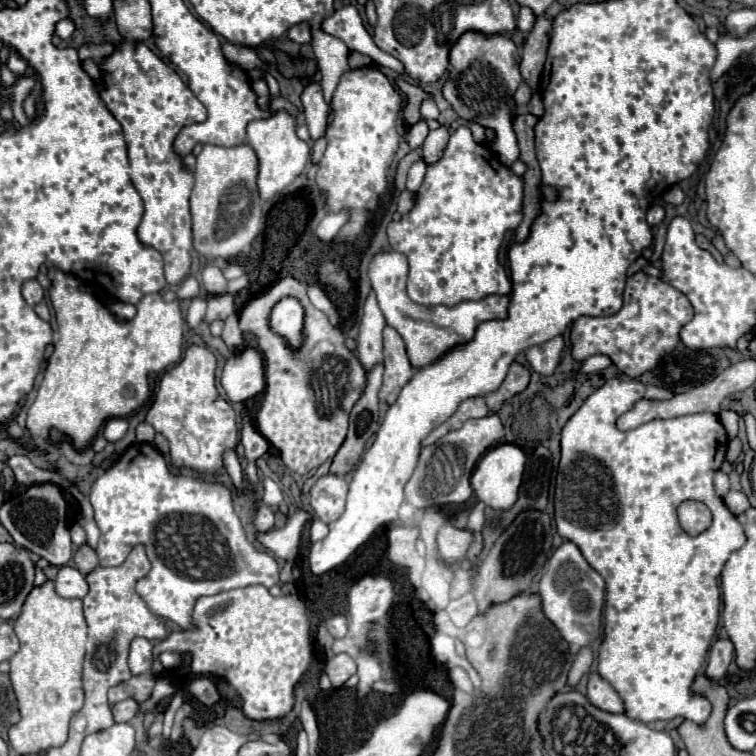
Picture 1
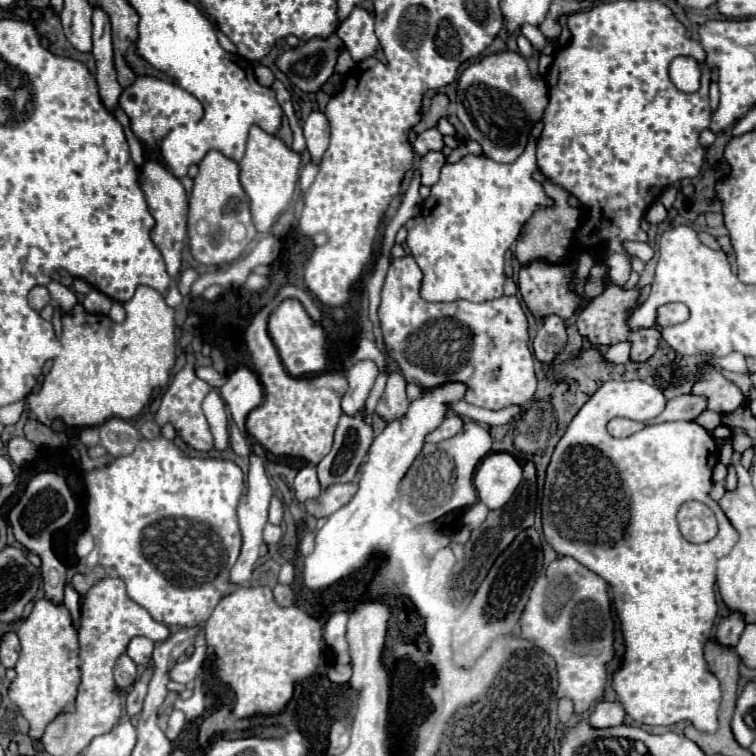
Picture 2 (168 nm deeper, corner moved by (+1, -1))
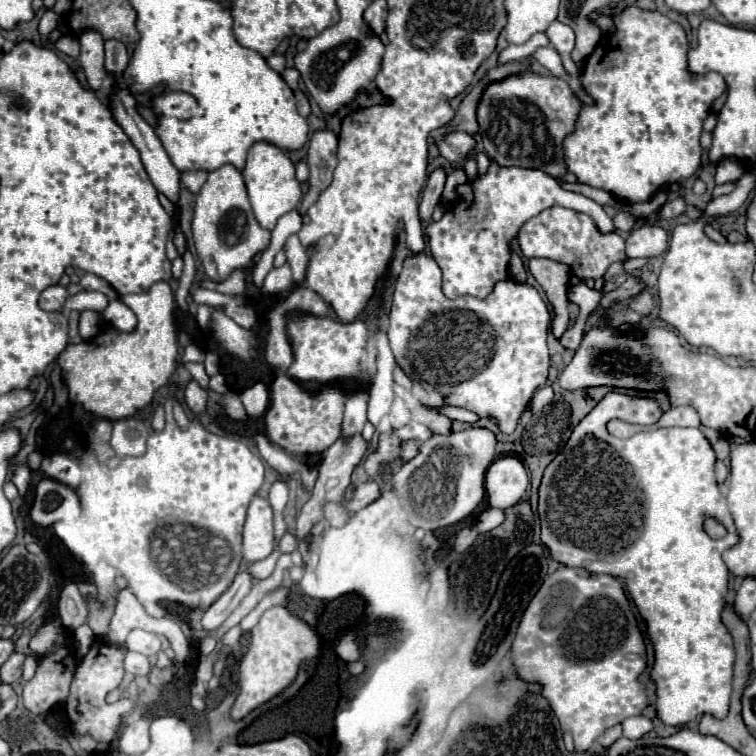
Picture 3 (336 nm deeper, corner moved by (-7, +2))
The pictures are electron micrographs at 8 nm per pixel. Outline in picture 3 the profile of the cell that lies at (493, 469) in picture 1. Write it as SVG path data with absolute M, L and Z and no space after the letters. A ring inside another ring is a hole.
M499 456L487 470L485 490L491 508L505 510L525 496L529 474L515 456Z

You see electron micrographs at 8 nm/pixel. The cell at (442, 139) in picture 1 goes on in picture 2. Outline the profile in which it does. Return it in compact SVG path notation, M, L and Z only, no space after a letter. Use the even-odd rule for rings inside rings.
M431 151L421 159L419 171L421 171L421 185L433 187L439 179L439 171L445 165L445 155L439 151Z

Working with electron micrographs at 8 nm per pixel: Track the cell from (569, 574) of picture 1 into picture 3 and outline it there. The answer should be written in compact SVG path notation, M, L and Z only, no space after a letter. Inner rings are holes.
M559 566L541 584L521 618L521 628L513 640L513 664L523 680L537 680L543 684L545 698L553 704L555 716L561 720L561 730L573 734L575 750L579 752L587 752L599 734L629 716L641 714L649 704L643 686L637 682L637 676L647 664L643 636L629 608L623 584L609 574L591 574L585 568Z

